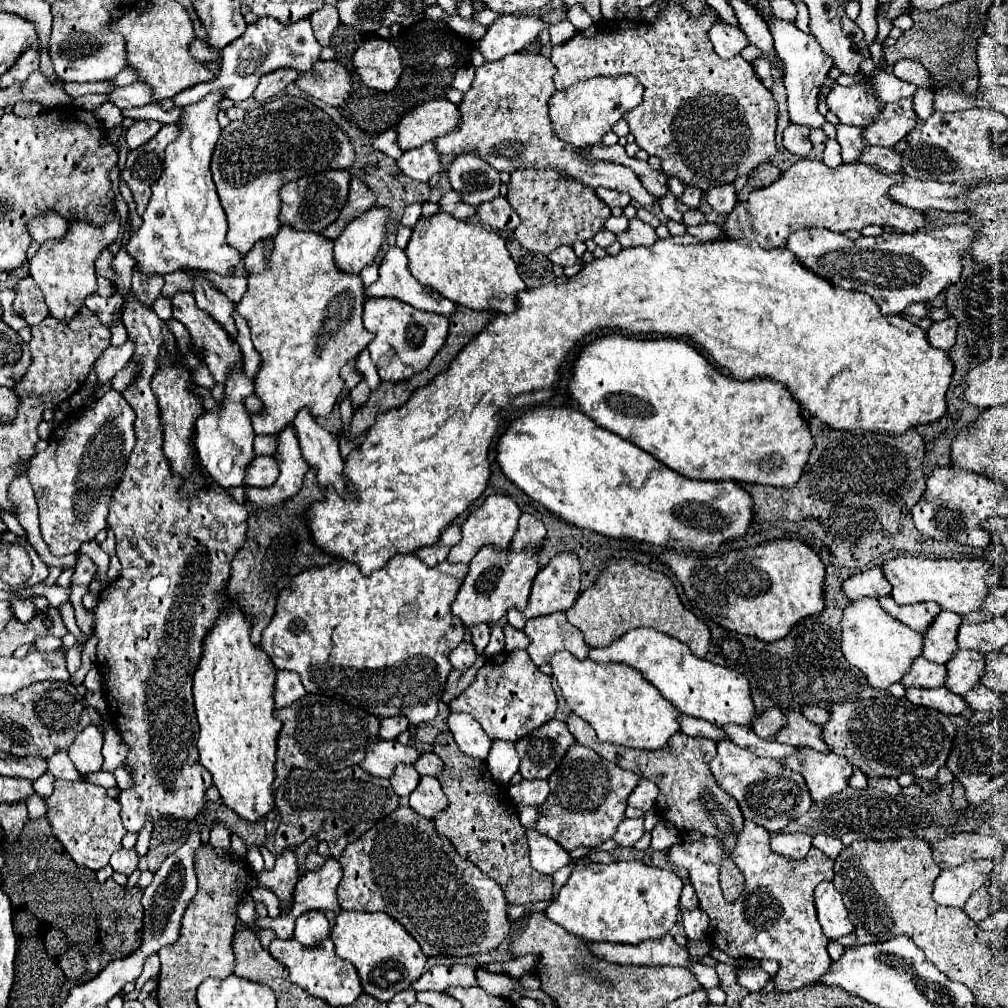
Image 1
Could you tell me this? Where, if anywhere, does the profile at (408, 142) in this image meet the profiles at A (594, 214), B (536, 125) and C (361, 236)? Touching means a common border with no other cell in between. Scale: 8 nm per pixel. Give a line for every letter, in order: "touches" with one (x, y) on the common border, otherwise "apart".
A: apart
B: touches (451, 129)
C: apart

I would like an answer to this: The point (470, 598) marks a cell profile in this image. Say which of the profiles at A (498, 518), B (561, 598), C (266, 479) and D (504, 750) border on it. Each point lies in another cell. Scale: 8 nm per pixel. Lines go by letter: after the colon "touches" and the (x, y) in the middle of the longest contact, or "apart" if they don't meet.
A: touches (488, 544)
B: touches (529, 594)
C: apart
D: apart

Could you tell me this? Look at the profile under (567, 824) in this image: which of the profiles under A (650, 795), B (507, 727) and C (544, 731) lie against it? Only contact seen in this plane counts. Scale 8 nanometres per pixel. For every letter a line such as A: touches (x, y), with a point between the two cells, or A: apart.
A: touches (632, 791)
B: apart
C: touches (560, 759)

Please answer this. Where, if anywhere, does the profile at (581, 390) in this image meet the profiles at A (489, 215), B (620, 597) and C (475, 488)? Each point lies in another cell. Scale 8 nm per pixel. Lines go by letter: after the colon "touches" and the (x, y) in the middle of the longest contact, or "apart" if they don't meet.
A: apart
B: apart
C: touches (775, 380)

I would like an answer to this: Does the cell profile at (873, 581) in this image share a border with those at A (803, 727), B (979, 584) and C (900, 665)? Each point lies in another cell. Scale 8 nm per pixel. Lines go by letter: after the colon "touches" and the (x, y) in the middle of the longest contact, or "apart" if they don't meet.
A: apart
B: touches (887, 580)
C: touches (866, 597)

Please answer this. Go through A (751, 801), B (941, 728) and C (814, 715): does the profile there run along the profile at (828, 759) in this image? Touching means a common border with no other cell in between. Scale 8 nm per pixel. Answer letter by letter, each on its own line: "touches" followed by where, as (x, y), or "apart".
A: touches (803, 779)
B: touches (842, 755)
C: apart

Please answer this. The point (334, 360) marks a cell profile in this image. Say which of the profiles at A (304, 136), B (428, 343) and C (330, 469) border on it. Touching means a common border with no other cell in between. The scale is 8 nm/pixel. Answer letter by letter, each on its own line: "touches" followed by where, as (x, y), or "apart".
A: touches (272, 247)
B: touches (364, 325)
C: touches (301, 410)

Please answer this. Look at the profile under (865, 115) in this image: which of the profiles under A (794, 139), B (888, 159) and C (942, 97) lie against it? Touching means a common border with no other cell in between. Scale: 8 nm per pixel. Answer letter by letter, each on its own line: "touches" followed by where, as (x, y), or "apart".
A: apart
B: apart
C: apart

